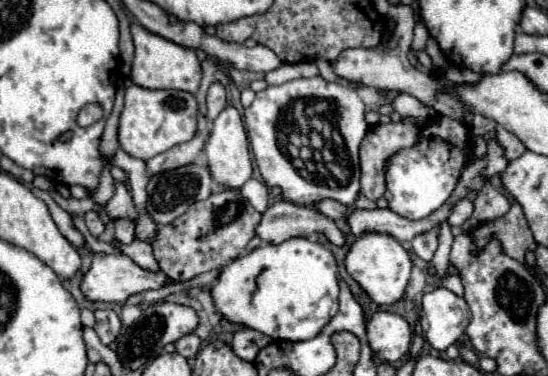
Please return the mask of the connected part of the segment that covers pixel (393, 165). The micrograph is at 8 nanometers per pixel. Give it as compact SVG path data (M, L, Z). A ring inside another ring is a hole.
M441 116L437 122L423 126L419 130L417 144L413 148L399 150L387 162L385 198L389 208L407 220L421 220L439 210L449 200L461 172L467 166L467 152L471 148L469 144L467 128L457 120L447 120L447 116Z

